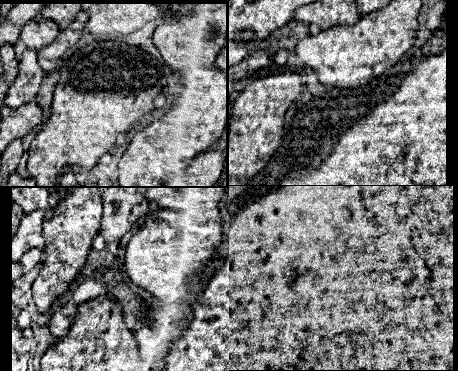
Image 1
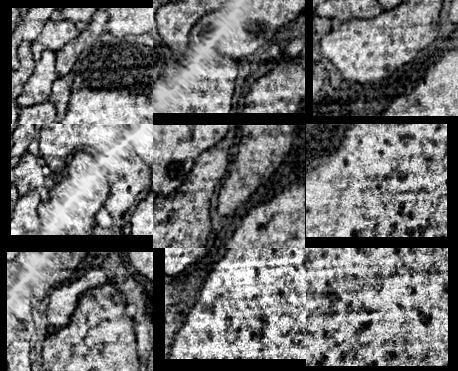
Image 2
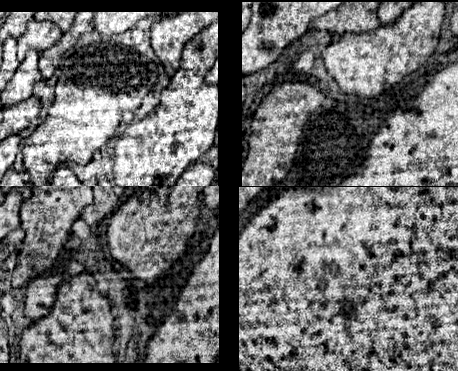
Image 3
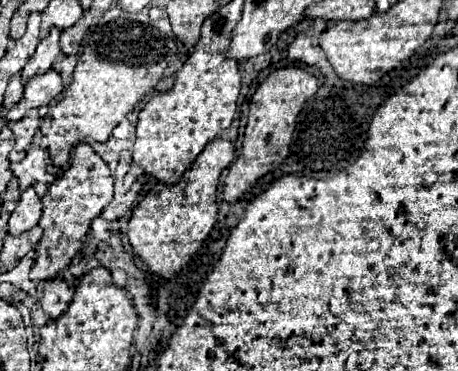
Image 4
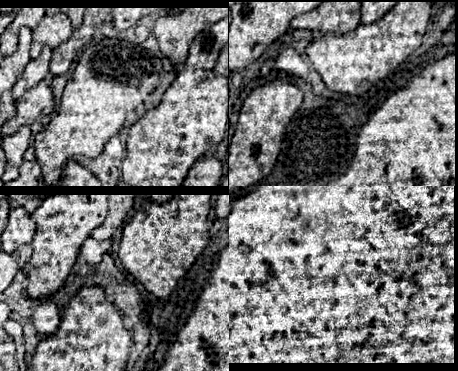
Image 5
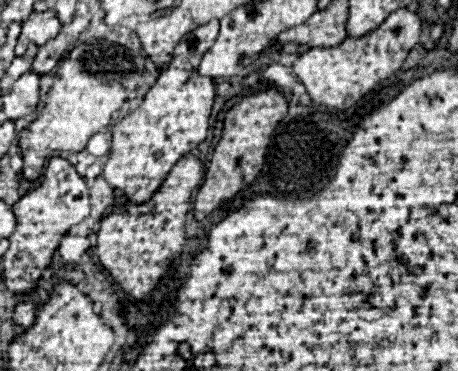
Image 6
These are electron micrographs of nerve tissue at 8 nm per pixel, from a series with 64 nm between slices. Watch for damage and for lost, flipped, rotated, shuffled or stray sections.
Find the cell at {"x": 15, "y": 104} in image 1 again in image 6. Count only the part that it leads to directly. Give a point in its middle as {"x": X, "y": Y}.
{"x": 19, "y": 67}

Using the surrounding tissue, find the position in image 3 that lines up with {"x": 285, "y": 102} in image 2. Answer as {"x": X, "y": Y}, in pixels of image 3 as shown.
{"x": 294, "y": 119}

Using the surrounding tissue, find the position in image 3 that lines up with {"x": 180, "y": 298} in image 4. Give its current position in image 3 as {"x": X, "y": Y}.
{"x": 161, "y": 301}

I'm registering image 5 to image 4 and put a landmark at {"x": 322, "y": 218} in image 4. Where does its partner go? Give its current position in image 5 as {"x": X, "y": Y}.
{"x": 308, "y": 220}

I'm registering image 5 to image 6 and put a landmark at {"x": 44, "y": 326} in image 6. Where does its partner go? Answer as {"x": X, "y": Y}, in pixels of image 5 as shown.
{"x": 70, "y": 329}

